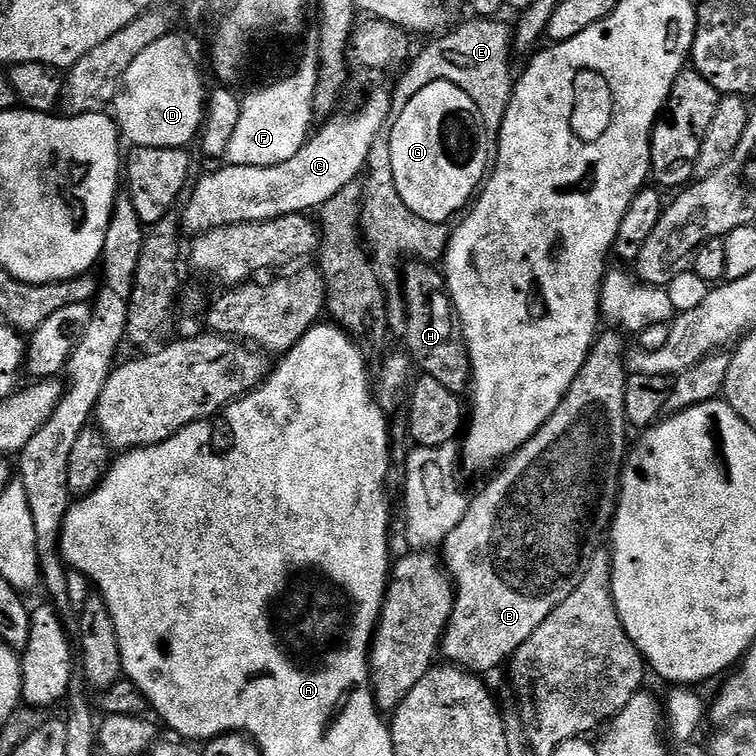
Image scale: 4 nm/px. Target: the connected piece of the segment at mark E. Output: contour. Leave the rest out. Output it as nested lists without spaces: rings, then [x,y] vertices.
[[[468,18],[465,24],[437,35],[433,39],[436,40],[433,44],[426,45],[420,53],[417,51],[407,67],[399,73],[401,76],[396,88],[391,89],[391,119],[396,120],[400,117],[402,110],[406,110],[407,104],[414,99],[414,94],[418,94],[418,90],[422,90],[422,86],[430,86],[430,82],[439,80],[450,82],[458,86],[458,90],[466,90],[466,94],[470,94],[470,102],[474,102],[478,110],[478,129],[480,128],[478,147],[483,152],[495,153],[496,142],[500,139],[500,127],[504,121],[506,100],[500,96],[488,96],[483,100],[476,88],[504,87],[508,90],[513,87],[512,72],[508,69],[508,44],[510,48],[514,36],[509,25],[507,28],[506,25],[499,24],[500,22],[496,18]]]

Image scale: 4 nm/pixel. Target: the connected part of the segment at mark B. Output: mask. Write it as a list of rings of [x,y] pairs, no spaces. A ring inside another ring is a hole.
[[[608,330],[605,333],[605,336],[603,333],[593,343],[592,349],[588,351],[588,357],[582,366],[582,370],[578,370],[570,390],[558,406],[558,410],[554,410],[554,414],[550,414],[548,421],[517,452],[513,452],[507,460],[503,461],[502,467],[495,473],[497,476],[477,496],[473,495],[471,497],[466,514],[454,526],[454,530],[450,530],[450,534],[444,540],[442,564],[449,577],[454,581],[452,613],[444,626],[442,635],[442,656],[444,654],[445,658],[448,659],[445,661],[449,665],[473,674],[485,674],[484,672],[490,671],[491,668],[498,667],[503,660],[504,663],[511,661],[513,654],[518,650],[518,646],[522,646],[522,642],[526,642],[526,638],[530,638],[530,634],[534,634],[534,630],[538,630],[538,626],[542,626],[542,622],[565,600],[574,587],[574,577],[577,575],[576,567],[580,564],[580,547],[584,544],[584,535],[588,532],[588,523],[591,522],[592,515],[599,510],[600,503],[604,500],[604,483],[608,480],[608,459],[612,456],[612,431],[616,428],[616,419],[619,421],[624,411],[626,362],[623,356],[626,352],[626,347],[624,348],[625,337],[616,330]]]

